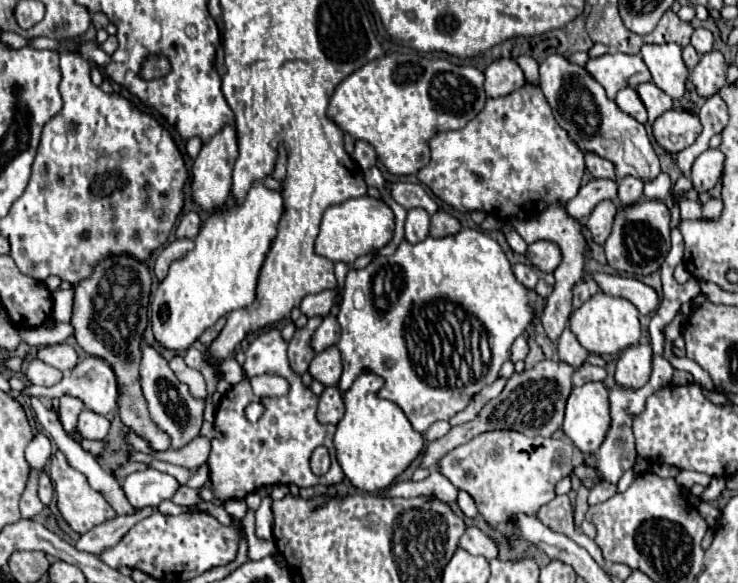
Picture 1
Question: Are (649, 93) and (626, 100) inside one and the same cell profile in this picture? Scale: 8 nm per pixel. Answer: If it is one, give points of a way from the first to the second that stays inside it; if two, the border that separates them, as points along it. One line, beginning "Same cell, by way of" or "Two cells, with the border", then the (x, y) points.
Two cells, with the border (635, 88), (636, 92), (638, 93), (638, 96), (640, 97), (640, 100), (642, 100), (642, 104), (644, 104), (644, 106), (646, 107), (649, 122)

